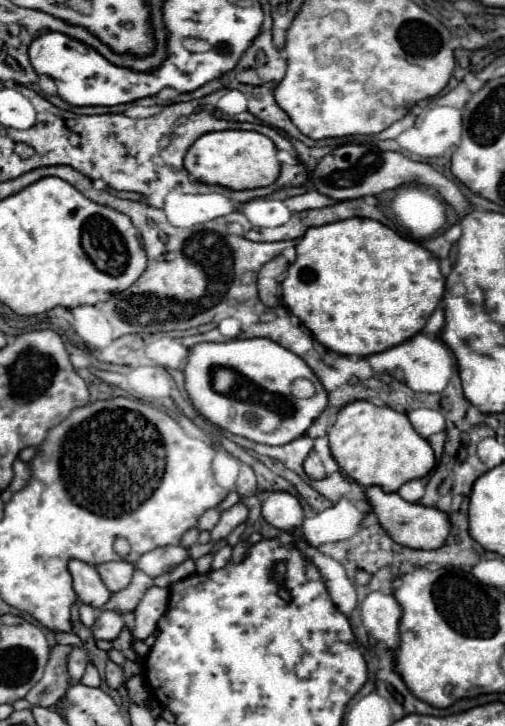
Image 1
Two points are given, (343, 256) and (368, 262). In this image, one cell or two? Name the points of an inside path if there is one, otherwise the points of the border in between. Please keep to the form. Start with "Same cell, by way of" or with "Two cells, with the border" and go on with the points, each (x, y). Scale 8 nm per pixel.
Same cell, by way of (350, 266)

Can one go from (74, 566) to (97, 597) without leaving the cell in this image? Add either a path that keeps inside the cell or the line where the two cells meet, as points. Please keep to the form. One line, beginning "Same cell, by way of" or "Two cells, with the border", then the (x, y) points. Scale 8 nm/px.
Same cell, by way of (85, 592)

